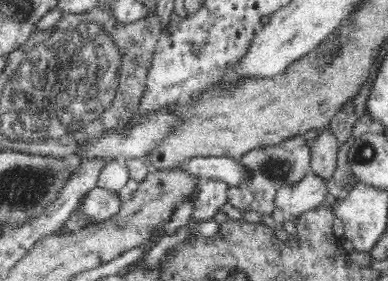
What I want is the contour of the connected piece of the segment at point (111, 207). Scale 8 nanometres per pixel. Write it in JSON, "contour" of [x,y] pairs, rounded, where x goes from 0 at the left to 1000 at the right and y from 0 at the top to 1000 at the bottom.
{"contour":[[[250,662],[237,673],[214,712],[214,726],[204,730],[224,769],[247,786],[273,786],[312,751],[317,712],[307,683]]]}

